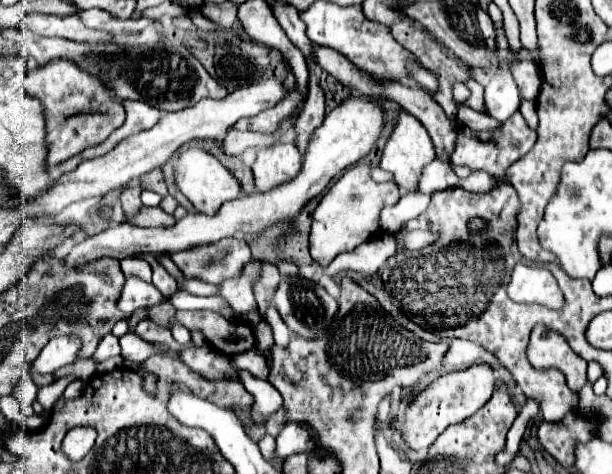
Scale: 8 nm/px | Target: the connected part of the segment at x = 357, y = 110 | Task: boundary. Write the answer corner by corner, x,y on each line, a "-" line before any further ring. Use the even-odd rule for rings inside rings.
362,95
348,97
342,105
332,109
324,117
324,123
312,133
308,149
302,157
302,169
294,179
290,179
266,193
254,191
250,195
240,195
238,199
224,203
214,215
188,213
186,217
182,217
180,221
176,221
170,227
138,227
138,225
130,225
130,223
120,223
116,227
108,227
106,231
78,243
64,259
68,265
82,265
86,261
94,261
100,257
124,259
124,257
140,253
140,251
142,253
186,251
186,249
194,249
200,245
216,243
224,237
236,237
240,233
242,235
258,235
264,229
270,229
272,225
276,225
280,221
288,221
288,219
296,217
296,213
300,213
302,207
310,199
314,199
328,187
328,183
332,181
334,175
338,175
340,171
344,171
346,167
358,163
364,155
368,155
368,151
374,147
376,139
380,137
380,131
382,131
382,109
380,109
378,101
370,99
370,97
362,97

